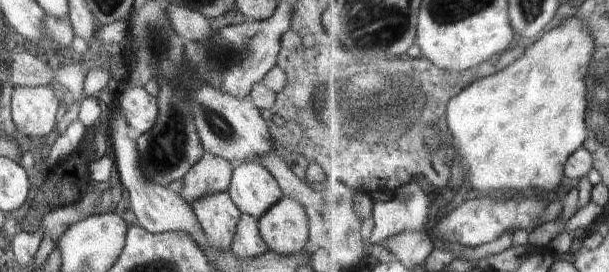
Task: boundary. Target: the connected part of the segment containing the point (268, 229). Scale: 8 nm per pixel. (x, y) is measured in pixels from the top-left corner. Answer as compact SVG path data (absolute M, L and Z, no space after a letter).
M282 196L275 206L271 206L259 218L257 228L259 228L261 240L267 244L267 252L291 256L291 254L303 252L309 246L309 218L305 214L305 208L293 198Z

